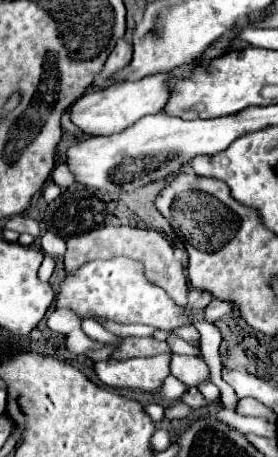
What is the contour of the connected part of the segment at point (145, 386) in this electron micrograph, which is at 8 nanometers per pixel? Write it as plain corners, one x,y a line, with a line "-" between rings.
161,353
149,359
125,359
125,361
97,361
95,371
101,383
113,389
135,389
143,393
157,393
169,371
171,353

